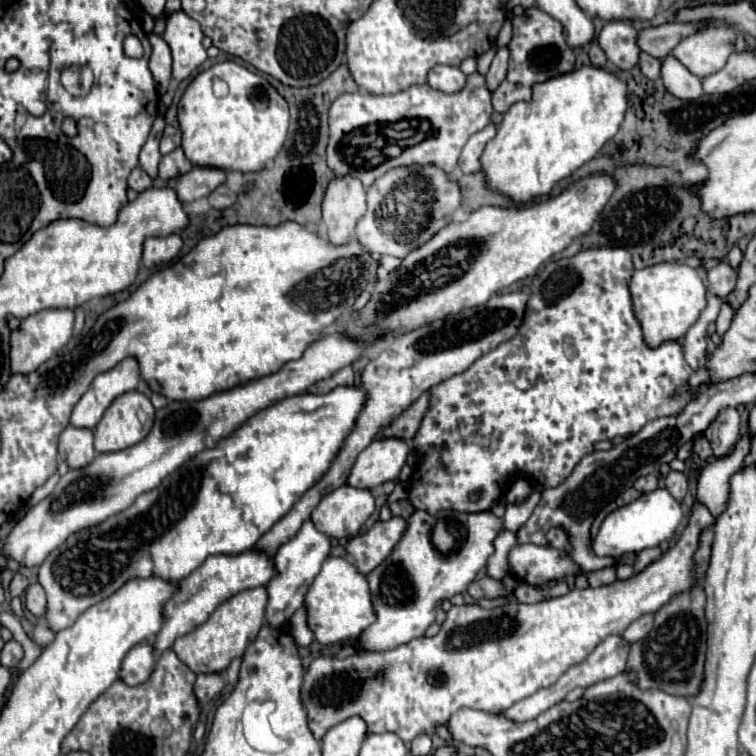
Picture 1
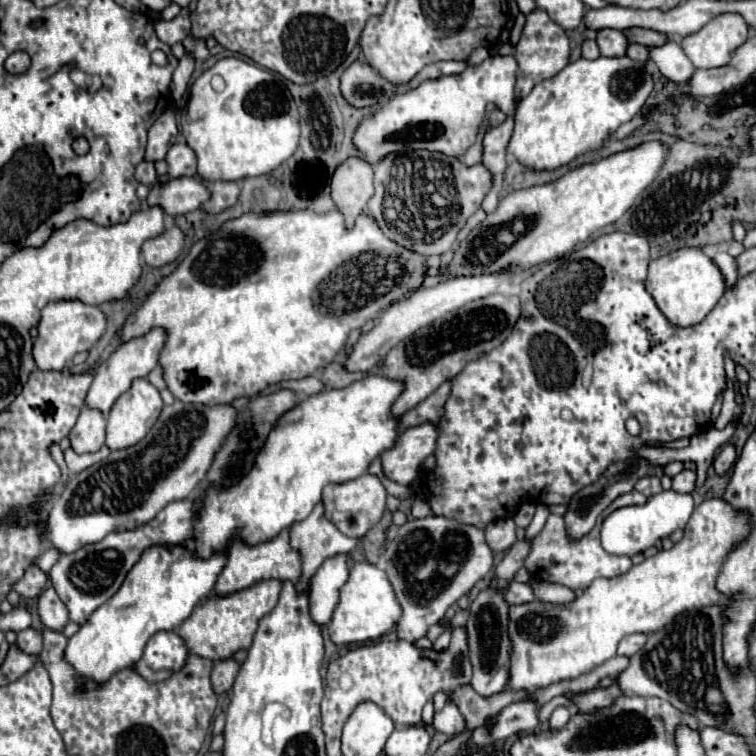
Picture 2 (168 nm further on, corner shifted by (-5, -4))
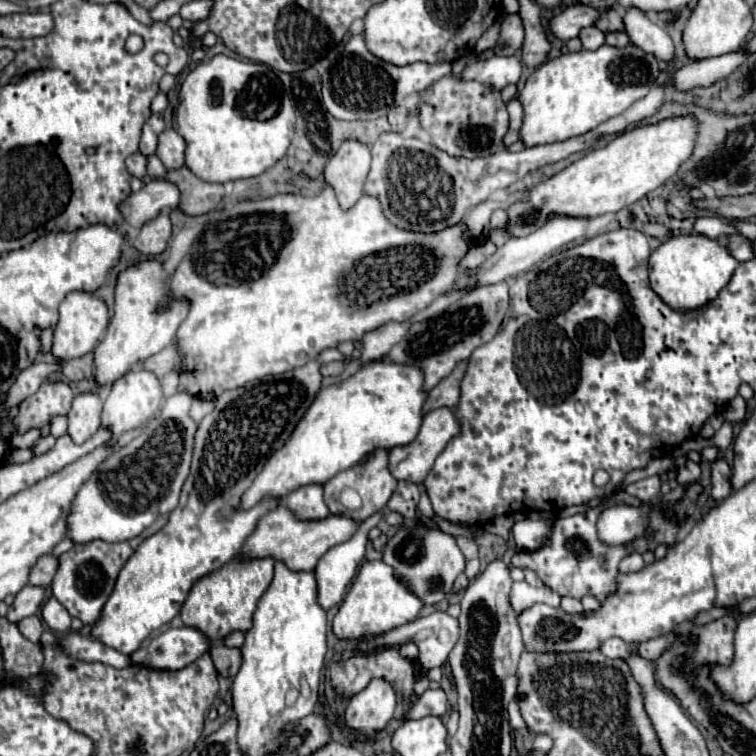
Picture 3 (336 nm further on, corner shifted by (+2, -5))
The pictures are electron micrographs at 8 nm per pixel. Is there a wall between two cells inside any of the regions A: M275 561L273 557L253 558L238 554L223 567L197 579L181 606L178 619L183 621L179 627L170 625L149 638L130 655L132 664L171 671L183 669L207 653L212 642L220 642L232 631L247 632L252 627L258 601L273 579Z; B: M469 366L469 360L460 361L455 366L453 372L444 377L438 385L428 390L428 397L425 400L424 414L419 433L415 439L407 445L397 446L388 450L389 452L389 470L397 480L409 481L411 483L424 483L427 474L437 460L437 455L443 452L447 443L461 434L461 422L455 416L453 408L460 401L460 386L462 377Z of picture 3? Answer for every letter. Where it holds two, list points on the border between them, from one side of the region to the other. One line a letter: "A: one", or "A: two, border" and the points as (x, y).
A: two, border (180, 624), (198, 628), (211, 642)
B: two, border (452, 408), (440, 406), (429, 410), (425, 414)

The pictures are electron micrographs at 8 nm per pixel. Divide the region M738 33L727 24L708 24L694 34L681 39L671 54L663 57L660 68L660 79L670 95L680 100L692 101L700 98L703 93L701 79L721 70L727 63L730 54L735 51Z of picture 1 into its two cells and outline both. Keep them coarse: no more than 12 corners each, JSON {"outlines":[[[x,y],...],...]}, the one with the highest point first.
{"outlines":[[[708,24],[681,39],[671,54],[705,78],[735,51],[738,33]],[[672,54],[659,78],[670,95],[692,101],[704,95],[701,79]]]}

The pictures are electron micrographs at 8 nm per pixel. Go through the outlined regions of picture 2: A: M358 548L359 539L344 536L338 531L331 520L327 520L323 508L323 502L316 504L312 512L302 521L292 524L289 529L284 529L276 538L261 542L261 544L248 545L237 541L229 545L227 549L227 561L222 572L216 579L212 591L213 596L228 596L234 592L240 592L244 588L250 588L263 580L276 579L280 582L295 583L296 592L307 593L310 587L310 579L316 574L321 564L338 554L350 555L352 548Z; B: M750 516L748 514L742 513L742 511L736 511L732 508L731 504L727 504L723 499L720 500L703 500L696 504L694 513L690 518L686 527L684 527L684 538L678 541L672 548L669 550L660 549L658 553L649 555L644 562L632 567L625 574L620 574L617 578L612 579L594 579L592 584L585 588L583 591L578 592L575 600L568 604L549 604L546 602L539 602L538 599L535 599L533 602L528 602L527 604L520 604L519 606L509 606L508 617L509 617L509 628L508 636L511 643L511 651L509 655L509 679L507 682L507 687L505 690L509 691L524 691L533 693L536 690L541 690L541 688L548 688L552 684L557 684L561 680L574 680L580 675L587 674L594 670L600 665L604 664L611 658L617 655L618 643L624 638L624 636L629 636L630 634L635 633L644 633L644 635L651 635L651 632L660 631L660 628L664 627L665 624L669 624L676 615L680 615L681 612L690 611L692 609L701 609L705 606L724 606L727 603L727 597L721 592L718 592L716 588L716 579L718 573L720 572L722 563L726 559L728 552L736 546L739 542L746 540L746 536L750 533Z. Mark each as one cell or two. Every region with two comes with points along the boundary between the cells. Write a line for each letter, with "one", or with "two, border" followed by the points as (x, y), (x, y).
A: two, border (289, 529), (288, 538), (290, 545), (301, 558), (300, 574), (295, 583)
B: one

